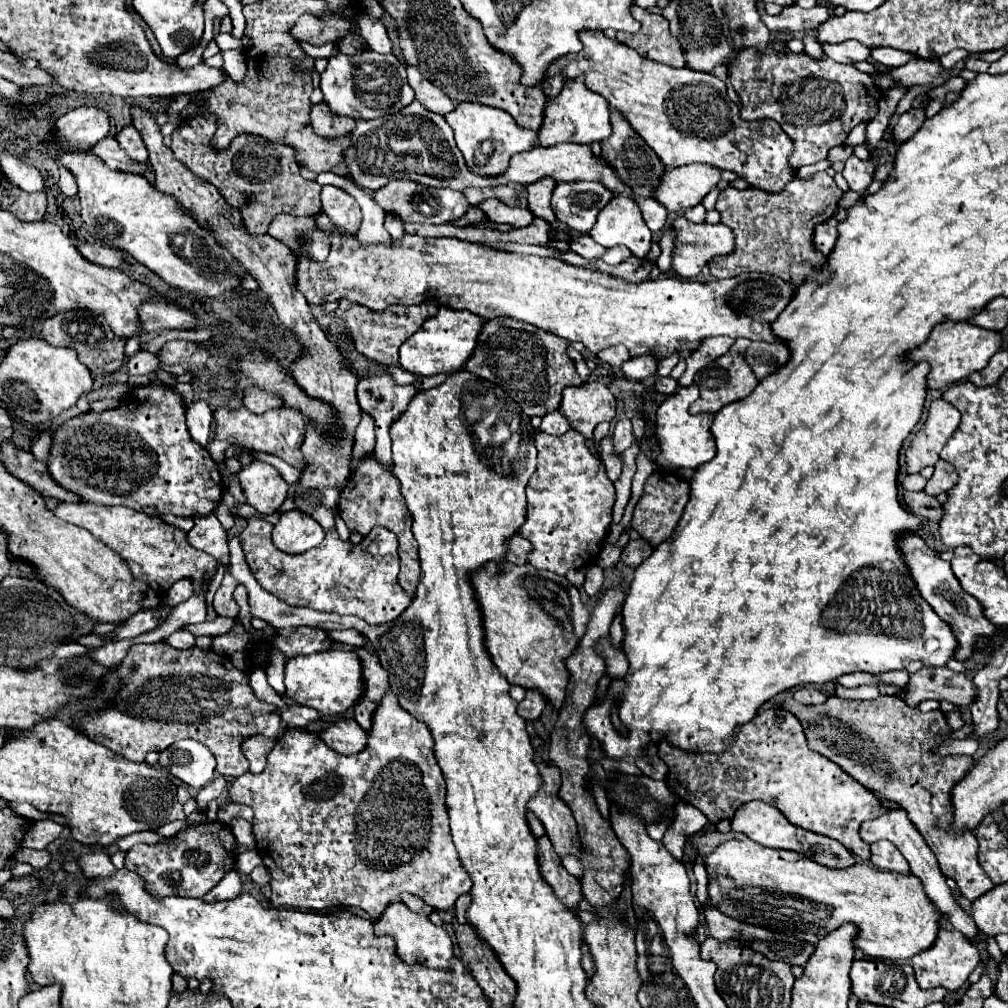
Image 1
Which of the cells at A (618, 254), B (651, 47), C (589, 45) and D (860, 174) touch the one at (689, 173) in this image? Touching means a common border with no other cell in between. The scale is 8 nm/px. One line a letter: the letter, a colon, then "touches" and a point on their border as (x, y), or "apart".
A: apart
B: apart
C: touches (696, 163)
D: apart

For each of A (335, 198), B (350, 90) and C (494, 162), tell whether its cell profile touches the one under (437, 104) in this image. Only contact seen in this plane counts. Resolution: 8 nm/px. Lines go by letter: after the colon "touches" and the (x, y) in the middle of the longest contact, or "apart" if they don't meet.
A: apart
B: touches (408, 82)
C: touches (451, 110)

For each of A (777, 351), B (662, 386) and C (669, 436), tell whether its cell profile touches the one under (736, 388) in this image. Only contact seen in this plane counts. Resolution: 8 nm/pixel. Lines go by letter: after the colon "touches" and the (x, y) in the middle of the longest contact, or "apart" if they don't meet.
A: touches (748, 363)
B: apart
C: touches (695, 400)

